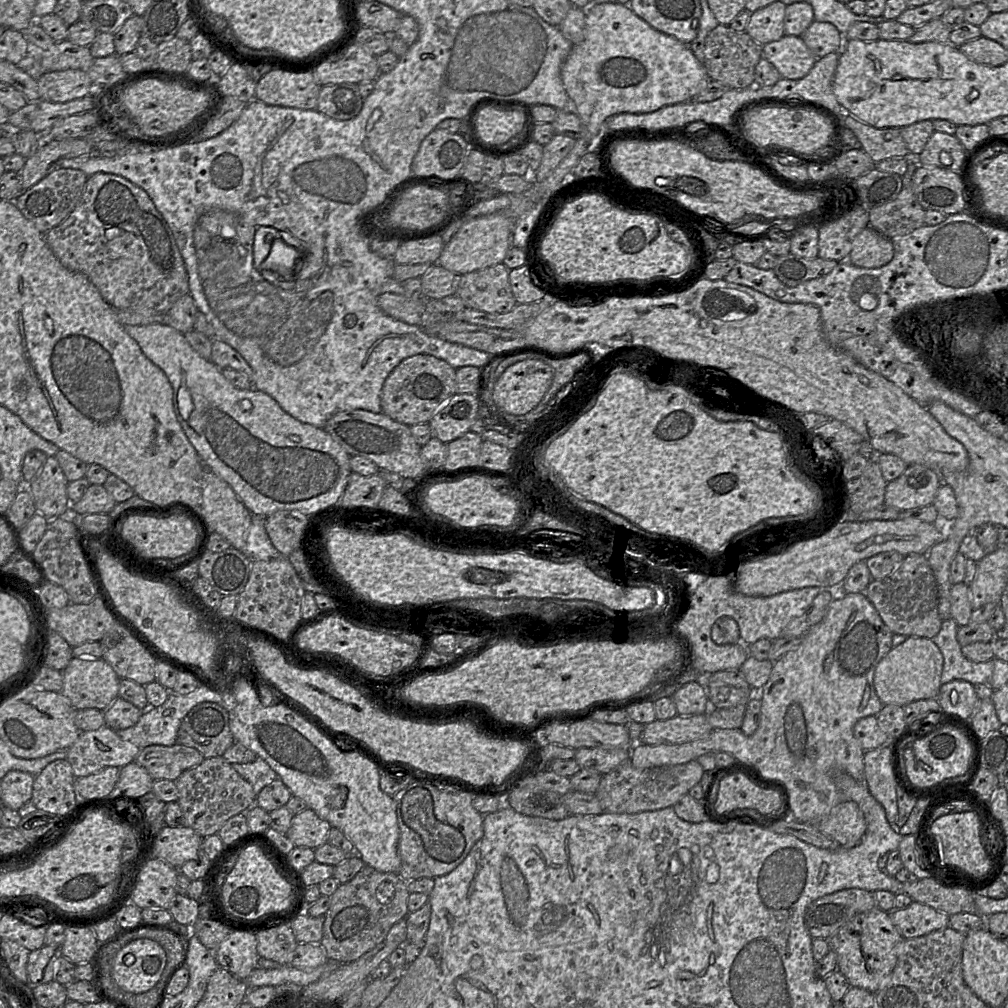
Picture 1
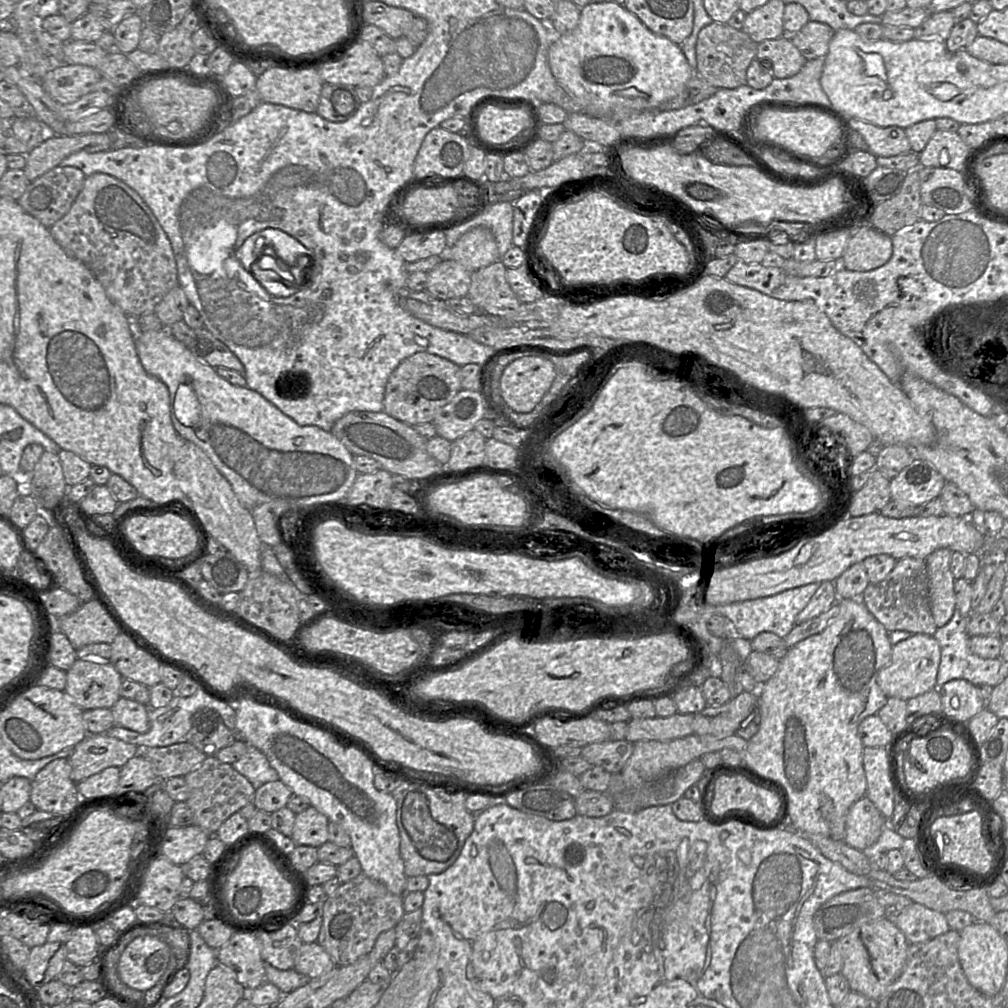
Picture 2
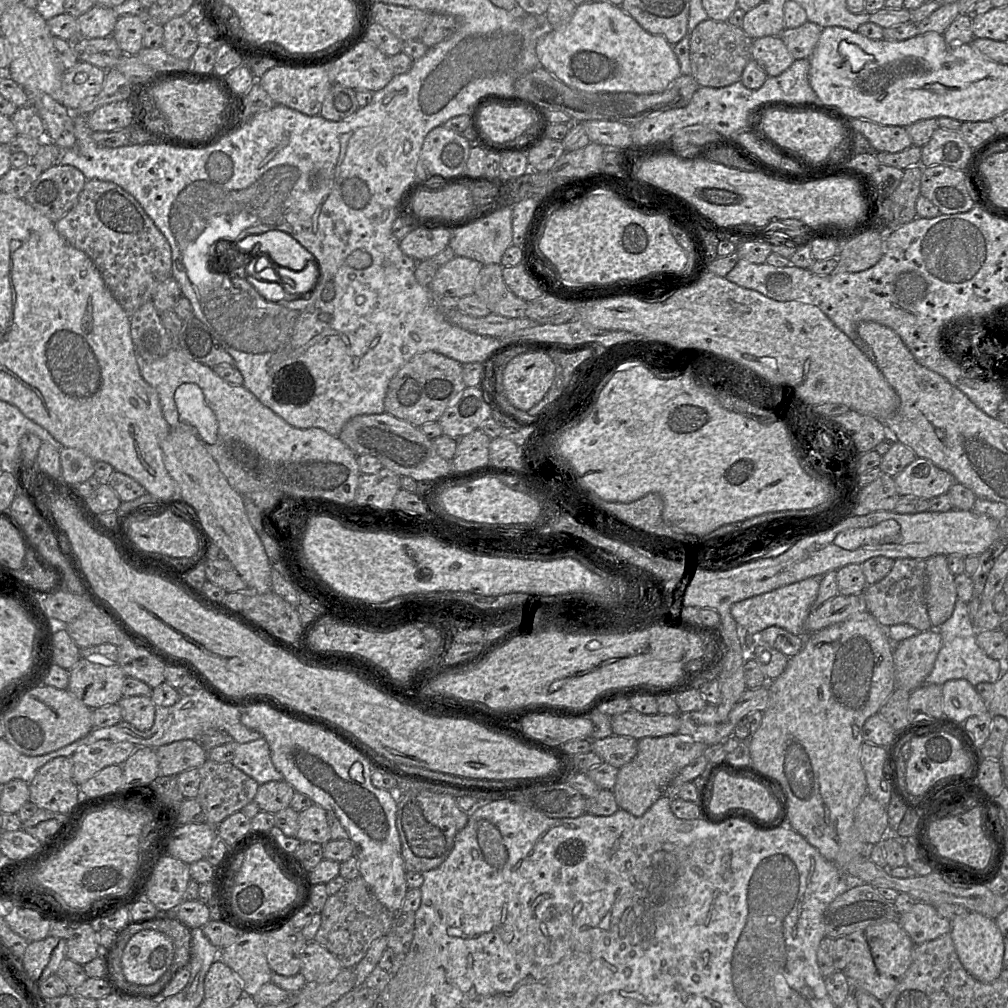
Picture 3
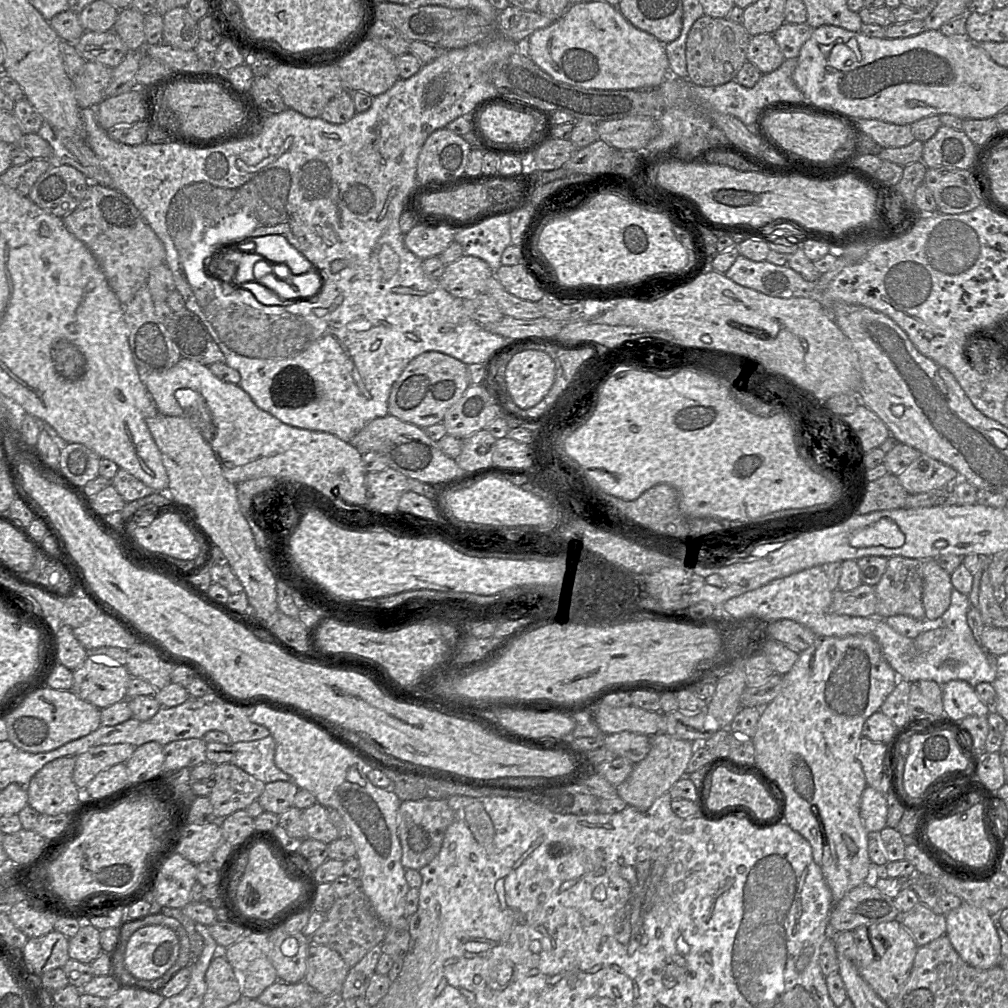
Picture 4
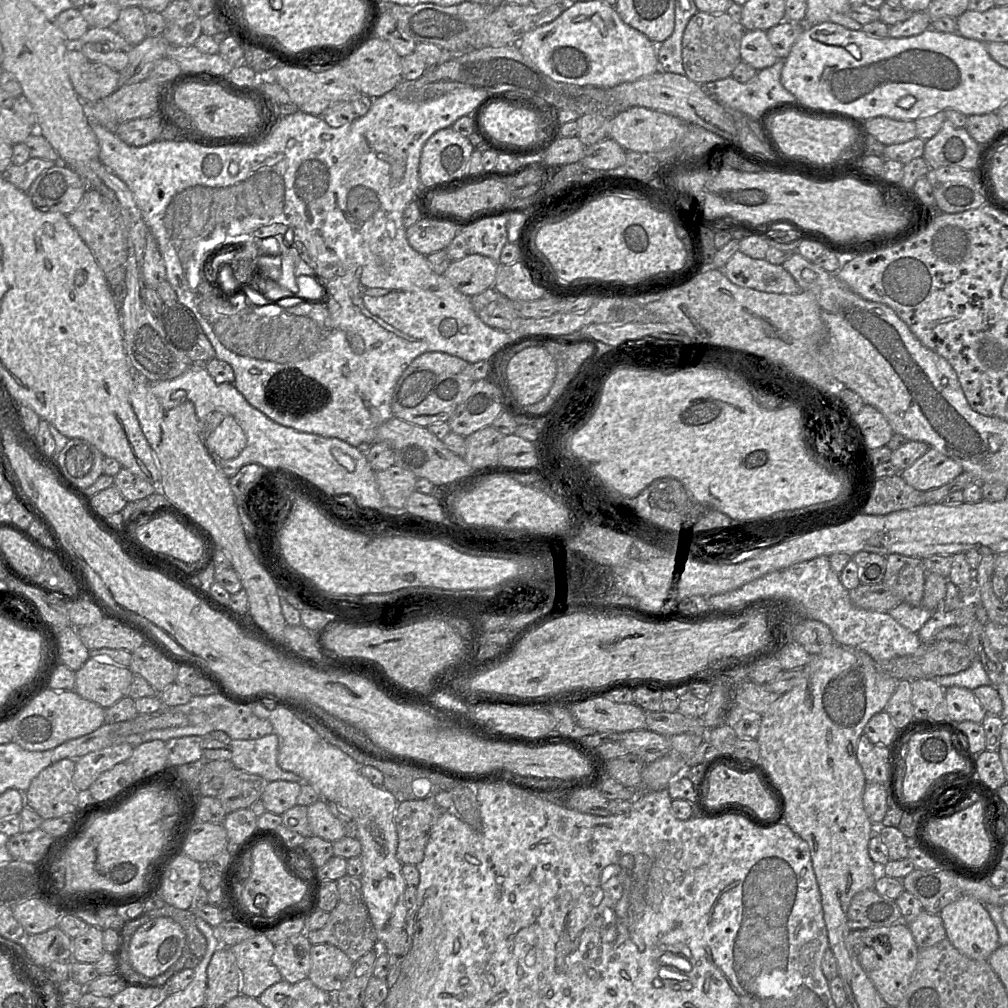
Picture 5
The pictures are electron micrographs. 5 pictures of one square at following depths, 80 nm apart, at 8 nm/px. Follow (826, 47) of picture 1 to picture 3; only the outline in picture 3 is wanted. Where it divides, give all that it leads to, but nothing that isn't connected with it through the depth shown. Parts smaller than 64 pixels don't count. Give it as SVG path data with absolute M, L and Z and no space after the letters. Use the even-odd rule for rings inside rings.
M810 21L793 29L784 29L780 38L795 60L809 59L824 28Z

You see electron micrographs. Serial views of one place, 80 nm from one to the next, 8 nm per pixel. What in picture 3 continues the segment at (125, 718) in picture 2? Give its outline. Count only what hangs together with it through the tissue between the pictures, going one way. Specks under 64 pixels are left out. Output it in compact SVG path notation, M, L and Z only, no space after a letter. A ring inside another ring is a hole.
M122 697L117 703L121 709L122 720L130 723L140 731L148 731L155 720L156 705L151 697Z

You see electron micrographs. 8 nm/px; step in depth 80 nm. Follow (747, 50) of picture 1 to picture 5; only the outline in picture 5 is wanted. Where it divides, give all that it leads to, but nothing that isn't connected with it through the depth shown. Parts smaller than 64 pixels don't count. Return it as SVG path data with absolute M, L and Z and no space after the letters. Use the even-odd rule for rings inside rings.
M695 13L689 20L682 38L685 76L700 85L730 77L734 68L742 61L740 44L745 31L741 23L733 20L728 13Z

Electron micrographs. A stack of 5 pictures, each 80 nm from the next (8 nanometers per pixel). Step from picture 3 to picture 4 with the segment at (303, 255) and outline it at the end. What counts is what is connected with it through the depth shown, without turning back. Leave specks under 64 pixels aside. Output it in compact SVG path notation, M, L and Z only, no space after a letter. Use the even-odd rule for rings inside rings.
M265 235L257 239L257 243L249 243L247 254L256 253L275 264L285 264L293 275L302 275L311 272L313 267L296 248L282 235Z

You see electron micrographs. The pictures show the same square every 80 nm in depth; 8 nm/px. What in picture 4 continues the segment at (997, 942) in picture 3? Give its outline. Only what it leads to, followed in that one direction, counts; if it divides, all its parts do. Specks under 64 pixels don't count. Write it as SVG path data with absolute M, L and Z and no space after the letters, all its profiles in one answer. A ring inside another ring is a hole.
M963 903L945 915L946 935L961 959L968 965L986 970L999 965L1001 941L995 926L995 917L986 910Z

